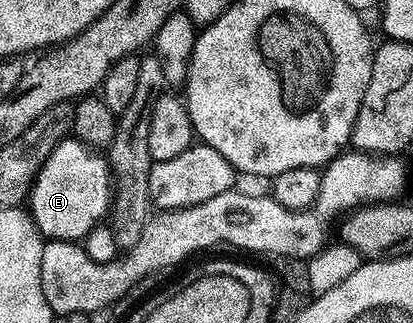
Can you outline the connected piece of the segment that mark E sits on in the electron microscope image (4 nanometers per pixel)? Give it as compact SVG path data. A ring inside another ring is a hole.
M69 138L60 141L60 145L53 150L50 156L46 158L44 165L38 170L26 204L30 209L32 221L35 222L41 236L48 240L80 242L109 215L114 204L113 184L114 176L110 171L107 159L99 151L83 144L82 141Z

